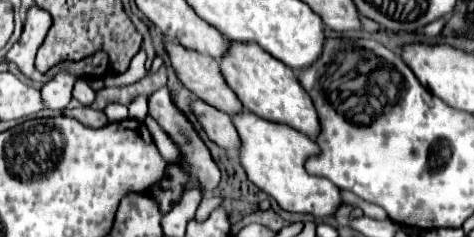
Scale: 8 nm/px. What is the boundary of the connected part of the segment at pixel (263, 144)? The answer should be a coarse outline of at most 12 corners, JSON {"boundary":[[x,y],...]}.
{"boundary":[[253,112],[233,124],[249,180],[293,214],[335,216],[339,188],[307,174],[319,146]]}

